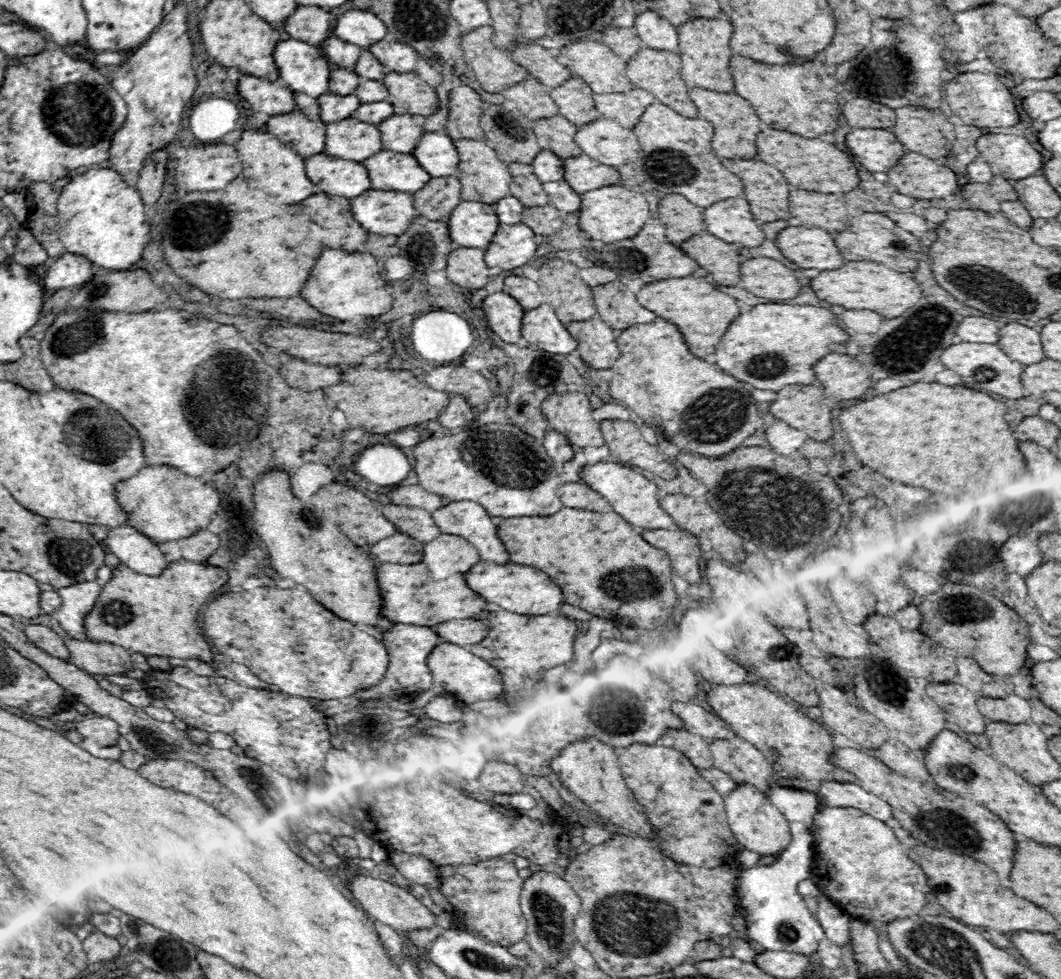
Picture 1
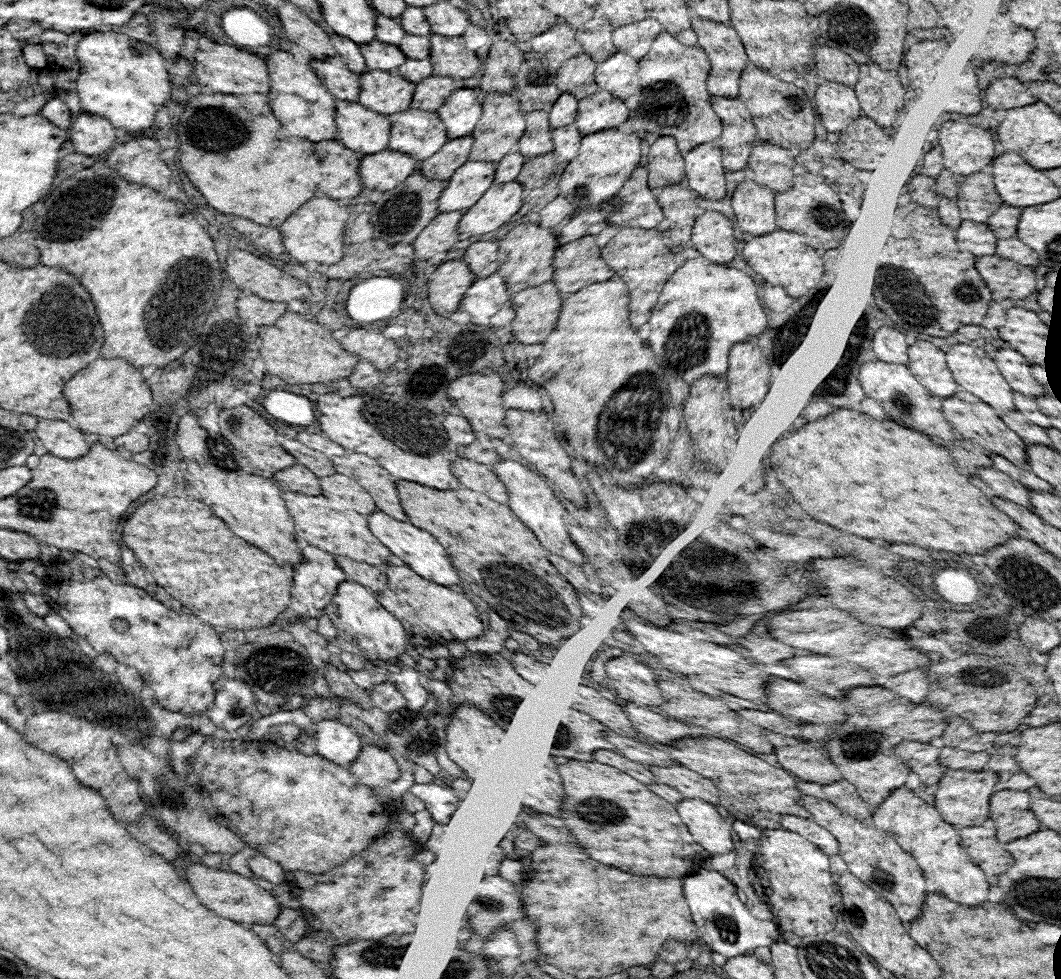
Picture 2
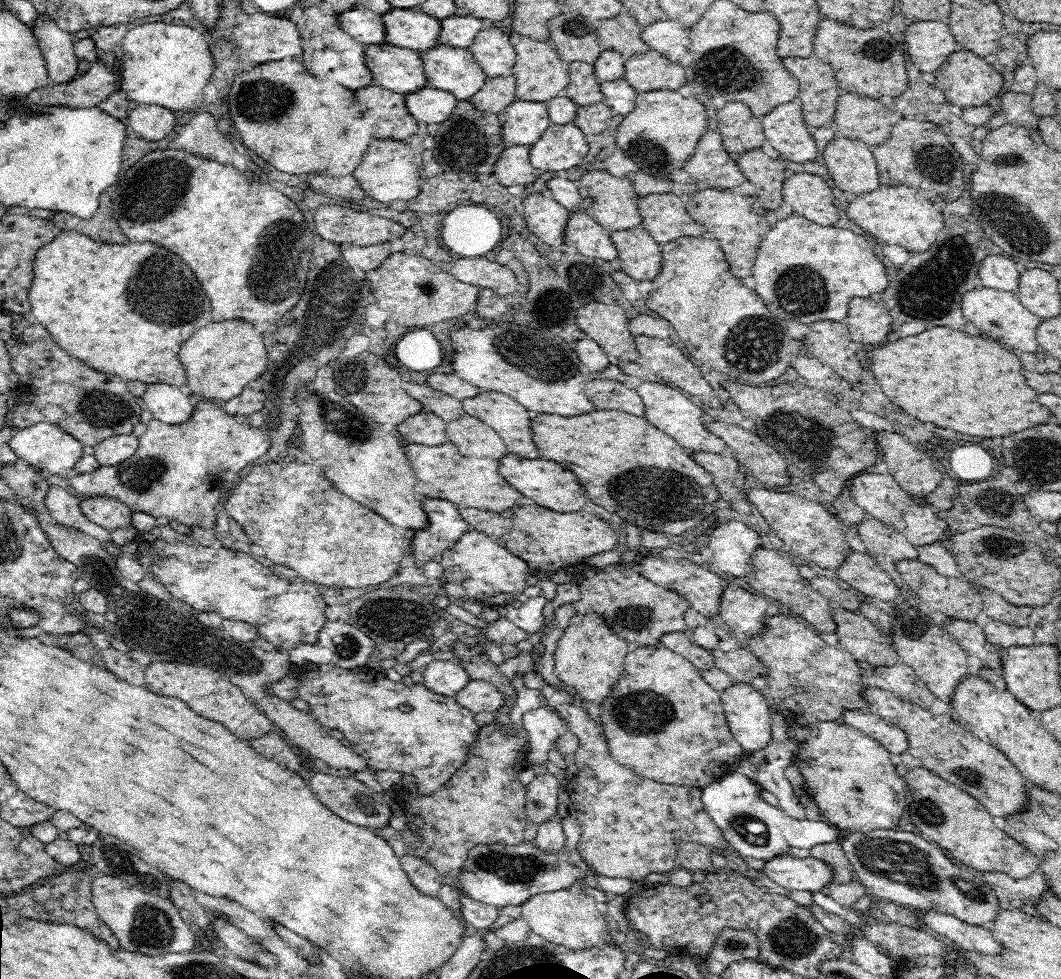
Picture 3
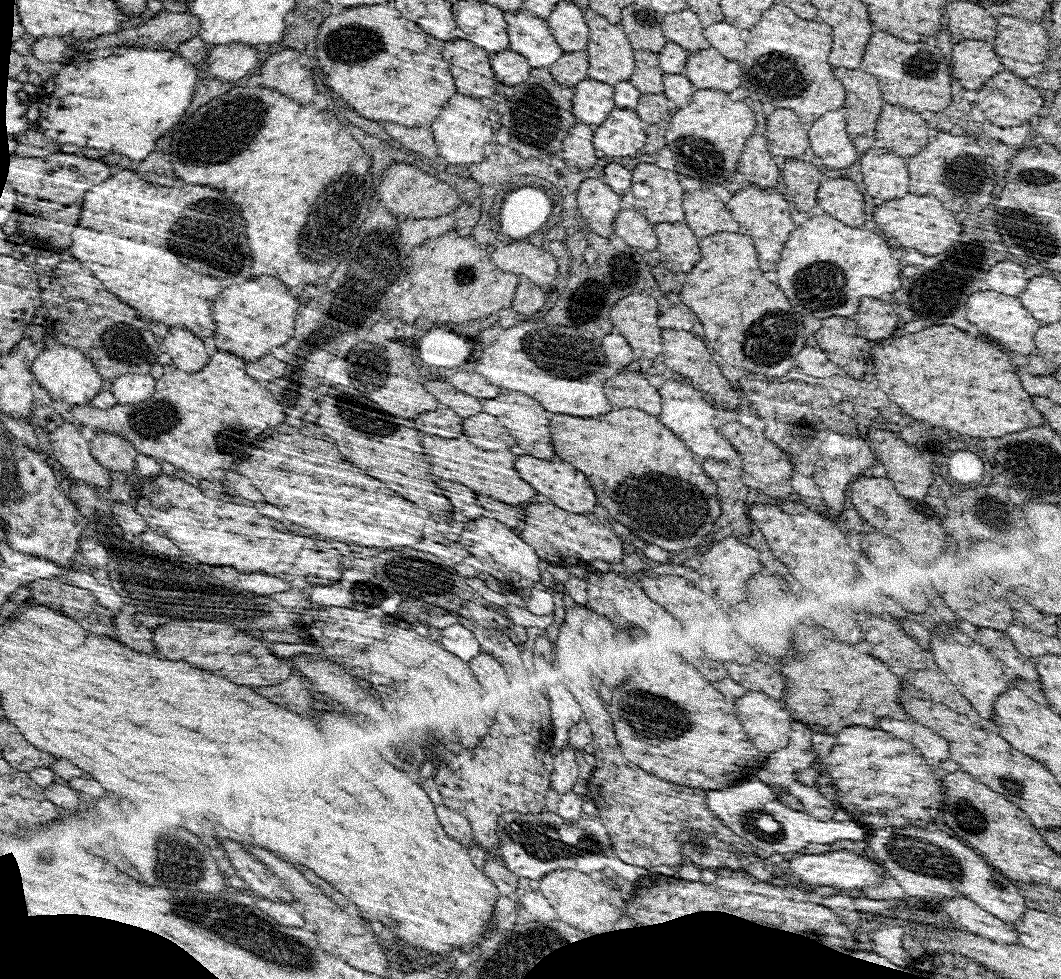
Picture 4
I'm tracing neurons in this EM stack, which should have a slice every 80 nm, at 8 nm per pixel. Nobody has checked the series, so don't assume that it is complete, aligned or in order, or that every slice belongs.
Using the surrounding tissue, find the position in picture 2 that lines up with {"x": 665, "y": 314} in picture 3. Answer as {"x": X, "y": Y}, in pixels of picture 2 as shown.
{"x": 547, "y": 383}

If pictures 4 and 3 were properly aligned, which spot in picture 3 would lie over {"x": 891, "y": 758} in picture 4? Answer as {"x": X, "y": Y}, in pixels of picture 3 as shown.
{"x": 861, "y": 756}

